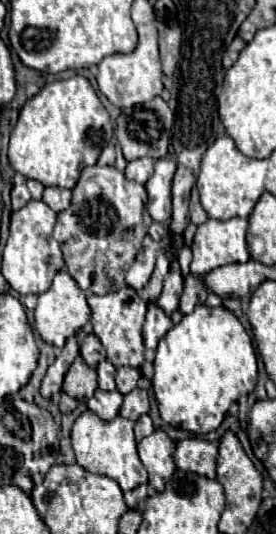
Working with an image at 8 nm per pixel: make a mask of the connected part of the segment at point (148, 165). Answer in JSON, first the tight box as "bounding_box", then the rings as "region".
{"bounding_box":[126,157,154,183],"region":[[[142,157],[142,159],[134,159],[126,165],[126,177],[130,181],[136,181],[136,183],[146,183],[150,179],[150,175],[154,173],[154,159],[150,157]]]}

